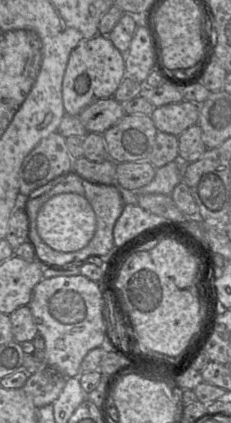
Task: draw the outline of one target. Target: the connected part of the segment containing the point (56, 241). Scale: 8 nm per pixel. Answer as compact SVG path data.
M60 193L50 198L37 215L37 232L42 241L55 251L75 252L86 247L96 230L94 210L84 195Z

